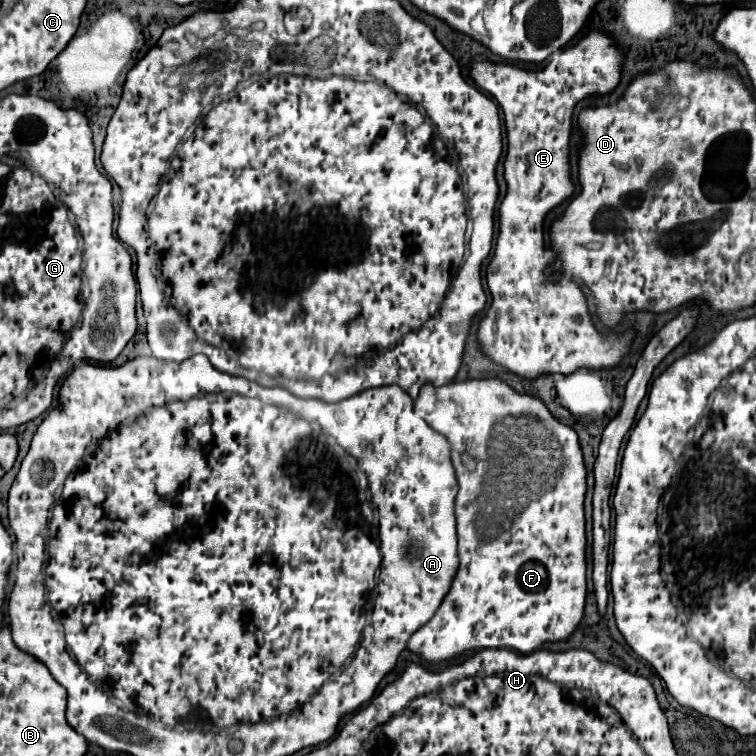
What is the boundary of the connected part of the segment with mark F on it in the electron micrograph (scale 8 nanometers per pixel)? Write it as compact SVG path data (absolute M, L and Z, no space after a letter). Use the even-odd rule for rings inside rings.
M472 379L472 381L456 381L448 383L444 387L424 387L420 391L420 399L414 401L414 411L422 419L428 421L428 425L442 433L450 445L452 445L452 463L456 469L456 477L460 483L460 491L456 497L456 530L458 537L459 567L456 579L452 583L452 589L444 597L444 603L440 605L440 611L424 625L420 627L412 639L408 641L408 649L422 655L426 661L438 663L454 659L466 651L478 651L478 649L514 649L518 653L532 653L534 649L540 649L542 643L550 641L562 641L572 635L576 625L582 621L584 615L584 601L586 601L586 531L584 531L584 493L586 493L586 467L578 443L576 431L566 427L564 423L552 419L550 411L534 399L532 395L520 395L512 387L508 387L500 379ZM484 475L508 475L508 491L510 495L480 495L482 493L482 481Z

